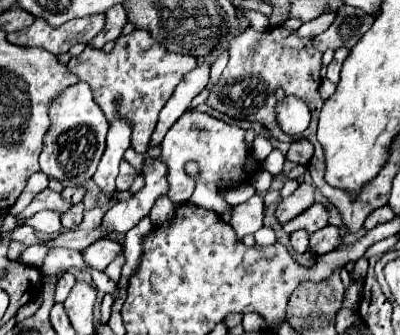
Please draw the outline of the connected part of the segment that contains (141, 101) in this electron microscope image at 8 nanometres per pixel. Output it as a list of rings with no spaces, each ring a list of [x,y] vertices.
[[[132,31],[130,35],[120,35],[116,41],[116,47],[112,53],[104,53],[102,49],[92,49],[86,47],[78,57],[72,57],[68,61],[68,69],[80,77],[80,81],[86,81],[92,91],[94,91],[94,101],[100,105],[100,109],[104,111],[104,115],[108,119],[114,117],[128,117],[134,123],[134,133],[132,133],[132,147],[138,153],[146,153],[150,147],[150,135],[154,133],[154,127],[158,123],[158,113],[162,111],[162,107],[166,105],[166,101],[172,97],[176,85],[180,83],[180,79],[196,67],[196,59],[190,55],[178,55],[178,53],[170,53],[166,51],[160,43],[154,43],[152,35],[146,31]]]

